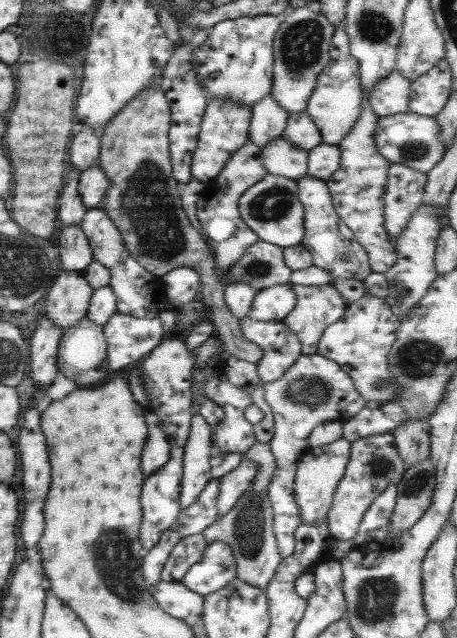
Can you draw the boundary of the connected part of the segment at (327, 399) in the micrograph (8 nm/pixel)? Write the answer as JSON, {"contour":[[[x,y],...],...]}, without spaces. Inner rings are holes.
{"contour":[[[225,354],[222,374],[233,386],[246,391],[251,403],[264,413],[264,417],[253,424],[255,441],[267,443],[274,457],[276,472],[272,471],[266,496],[272,509],[271,527],[275,536],[278,554],[286,558],[293,553],[293,534],[302,523],[294,502],[291,486],[294,480],[296,463],[308,446],[307,440],[313,428],[325,421],[346,421],[365,405],[365,401],[354,388],[351,378],[333,360],[319,354],[302,356],[274,382],[263,383],[257,375],[255,364]]]}

